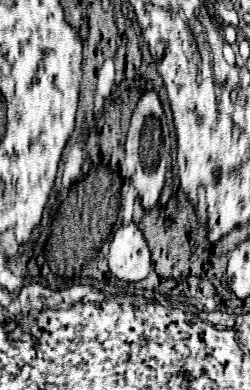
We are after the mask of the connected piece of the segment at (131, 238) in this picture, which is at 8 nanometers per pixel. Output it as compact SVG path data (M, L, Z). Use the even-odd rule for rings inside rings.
M135 224L121 226L109 246L109 270L115 278L139 282L151 272L151 252Z

